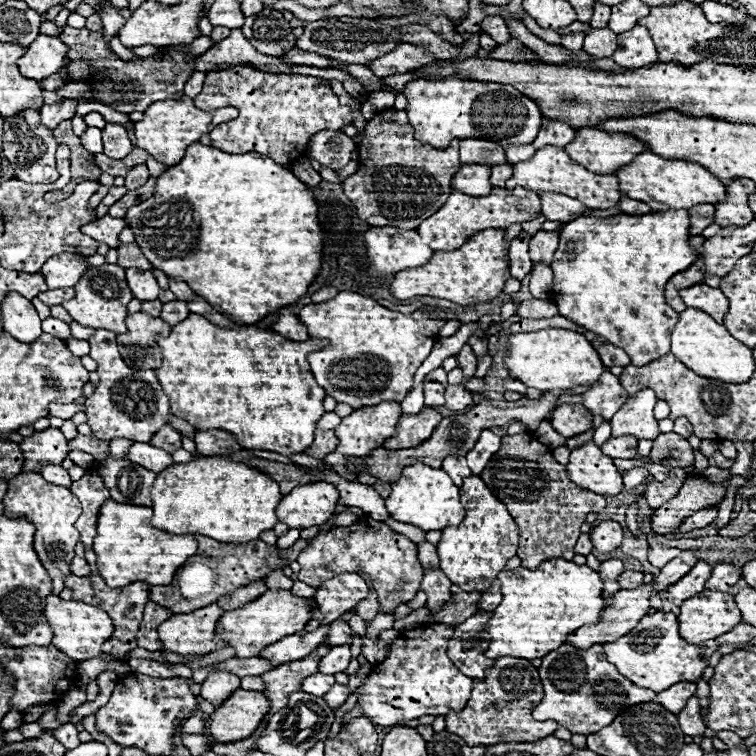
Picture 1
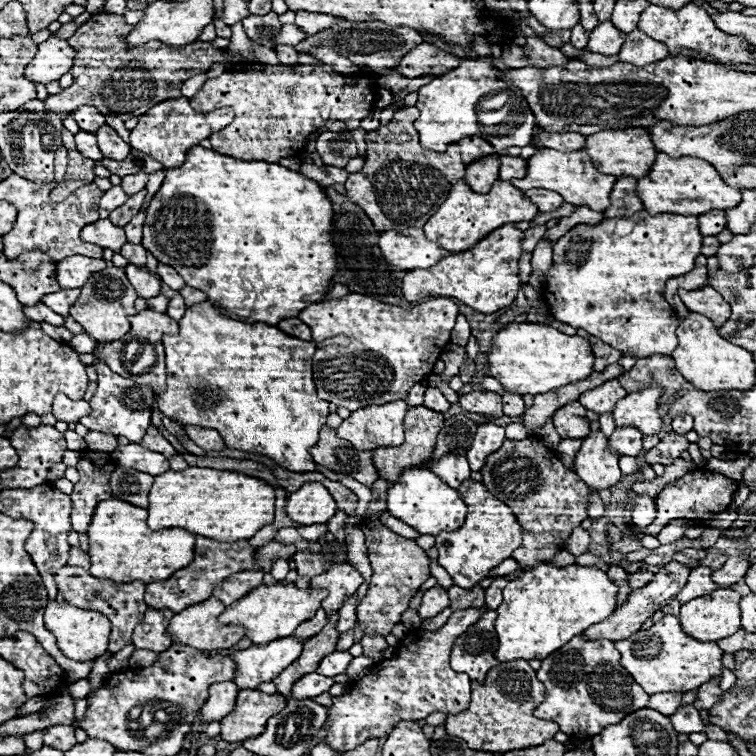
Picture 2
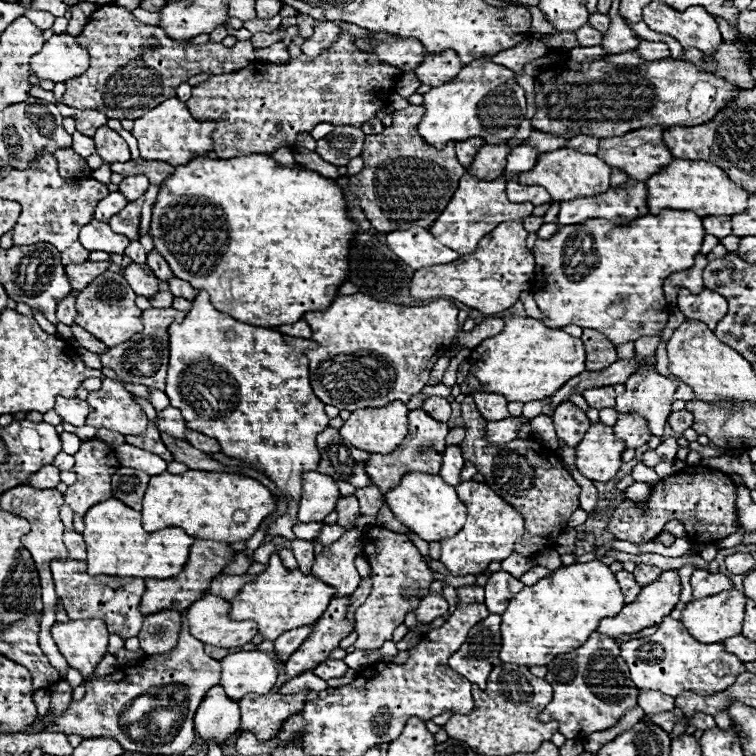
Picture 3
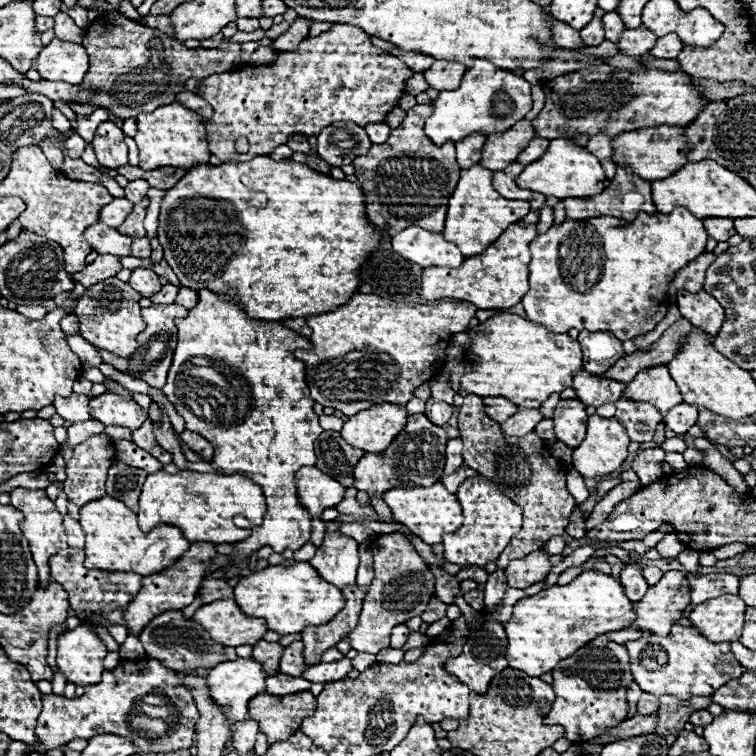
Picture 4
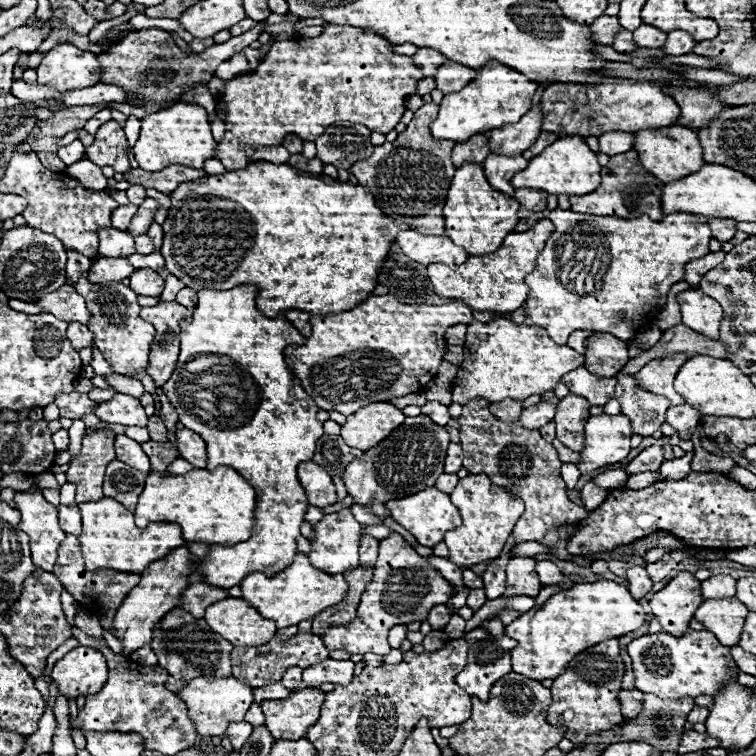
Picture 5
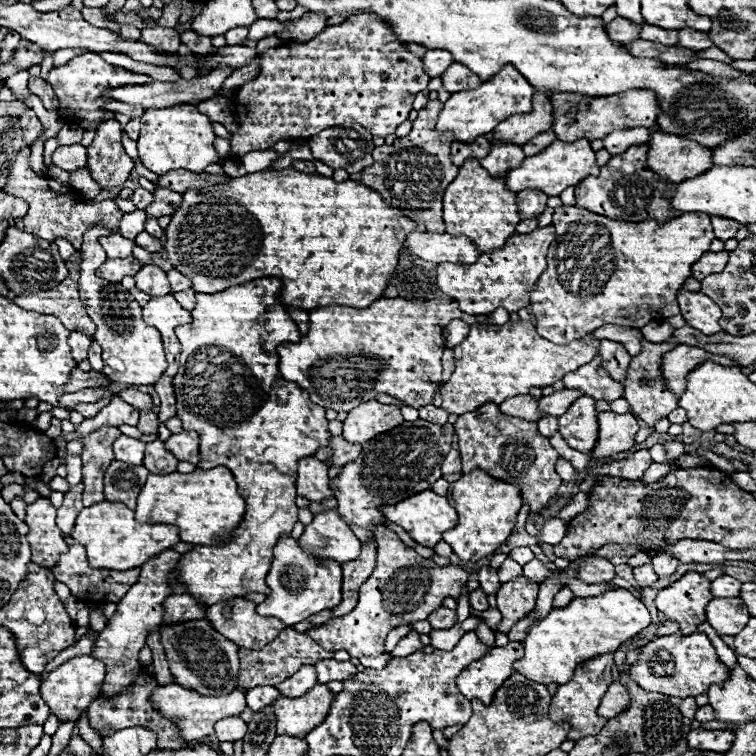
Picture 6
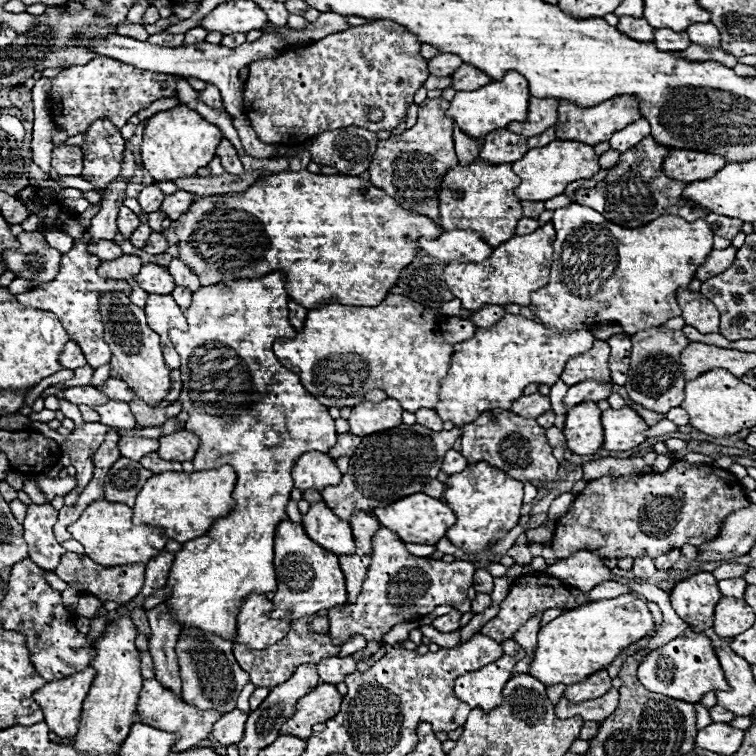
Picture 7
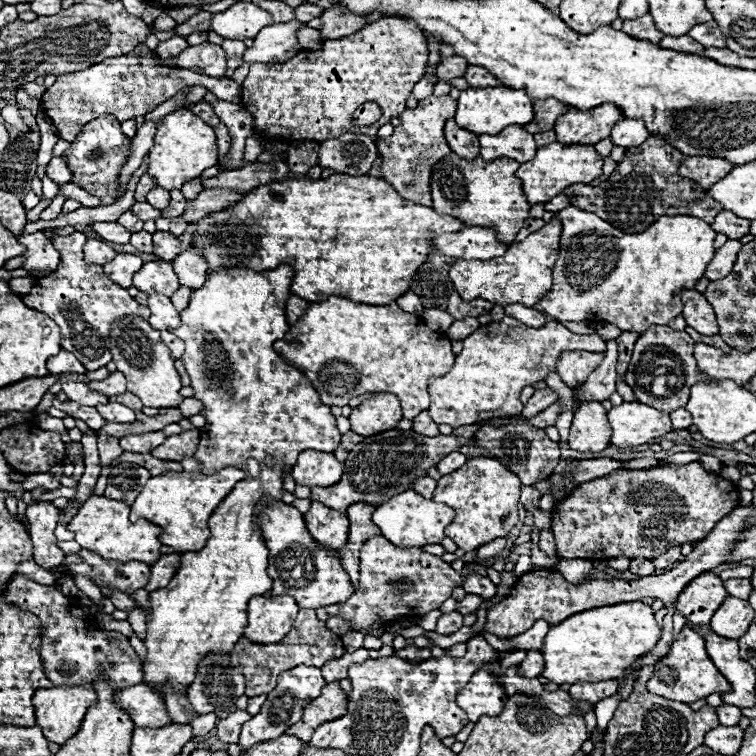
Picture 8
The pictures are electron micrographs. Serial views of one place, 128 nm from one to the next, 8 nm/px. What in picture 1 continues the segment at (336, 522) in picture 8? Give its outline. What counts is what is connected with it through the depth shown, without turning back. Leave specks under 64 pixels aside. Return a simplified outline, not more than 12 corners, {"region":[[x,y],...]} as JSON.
{"region":[[354,572],[324,582],[314,594],[322,626],[368,596]]}

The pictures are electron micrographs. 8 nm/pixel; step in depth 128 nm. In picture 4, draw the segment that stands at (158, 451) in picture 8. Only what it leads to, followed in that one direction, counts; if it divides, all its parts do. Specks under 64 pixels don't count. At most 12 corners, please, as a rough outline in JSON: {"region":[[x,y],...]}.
{"region":[[184,430],[182,442],[206,460],[214,448],[200,434]]}

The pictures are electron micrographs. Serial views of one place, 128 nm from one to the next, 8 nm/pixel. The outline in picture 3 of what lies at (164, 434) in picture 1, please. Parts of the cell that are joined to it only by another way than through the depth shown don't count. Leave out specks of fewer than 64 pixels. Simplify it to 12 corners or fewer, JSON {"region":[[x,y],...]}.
{"region":[[151,422],[140,436],[126,436],[126,444],[160,454],[166,462],[174,456],[162,444]]}

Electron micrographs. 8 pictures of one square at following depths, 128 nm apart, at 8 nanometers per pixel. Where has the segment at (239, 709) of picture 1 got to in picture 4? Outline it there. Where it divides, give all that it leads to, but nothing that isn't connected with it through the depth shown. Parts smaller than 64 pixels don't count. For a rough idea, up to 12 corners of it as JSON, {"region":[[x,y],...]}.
{"region":[[310,692],[258,694],[248,718],[268,744],[288,740],[316,710]]}

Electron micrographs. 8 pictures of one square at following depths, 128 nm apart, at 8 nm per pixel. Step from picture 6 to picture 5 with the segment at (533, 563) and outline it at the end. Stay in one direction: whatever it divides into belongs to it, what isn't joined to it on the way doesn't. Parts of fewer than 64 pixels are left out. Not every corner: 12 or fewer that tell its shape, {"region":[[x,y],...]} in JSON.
{"region":[[538,561],[536,573],[543,585],[558,584],[563,590],[565,583],[564,575],[554,563]]}

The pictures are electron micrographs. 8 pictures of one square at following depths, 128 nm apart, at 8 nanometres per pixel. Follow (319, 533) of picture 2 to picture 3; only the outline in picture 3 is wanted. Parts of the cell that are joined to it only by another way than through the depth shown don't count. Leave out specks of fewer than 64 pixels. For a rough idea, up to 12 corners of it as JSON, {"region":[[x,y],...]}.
{"region":[[324,524],[314,542],[328,546],[346,530],[338,524]]}

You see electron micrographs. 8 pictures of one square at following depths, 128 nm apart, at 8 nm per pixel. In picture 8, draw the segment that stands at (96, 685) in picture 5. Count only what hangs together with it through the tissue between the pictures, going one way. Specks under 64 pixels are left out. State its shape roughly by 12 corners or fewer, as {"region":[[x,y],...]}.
{"region":[[92,684],[36,690],[36,724],[64,744],[96,702]]}

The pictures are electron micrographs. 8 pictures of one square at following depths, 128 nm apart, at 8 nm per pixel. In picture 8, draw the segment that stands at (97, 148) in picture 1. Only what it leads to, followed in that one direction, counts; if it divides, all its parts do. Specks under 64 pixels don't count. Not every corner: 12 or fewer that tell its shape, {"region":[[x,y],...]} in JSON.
{"region":[[52,156],[46,172],[56,184],[72,180],[64,156]]}

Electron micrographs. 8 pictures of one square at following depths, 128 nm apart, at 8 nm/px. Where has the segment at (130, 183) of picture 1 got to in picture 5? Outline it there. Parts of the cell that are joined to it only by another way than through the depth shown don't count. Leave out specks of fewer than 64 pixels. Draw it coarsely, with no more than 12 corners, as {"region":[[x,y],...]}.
{"region":[[140,184],[126,190],[128,200],[136,206],[144,202],[146,190]]}

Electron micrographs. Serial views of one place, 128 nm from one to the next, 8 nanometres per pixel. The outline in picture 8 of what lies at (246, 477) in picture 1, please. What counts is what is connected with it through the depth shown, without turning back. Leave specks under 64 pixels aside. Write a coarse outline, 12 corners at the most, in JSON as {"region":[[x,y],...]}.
{"region":[[166,472],[146,482],[130,518],[162,528],[176,552],[200,550],[208,518],[248,474]]}

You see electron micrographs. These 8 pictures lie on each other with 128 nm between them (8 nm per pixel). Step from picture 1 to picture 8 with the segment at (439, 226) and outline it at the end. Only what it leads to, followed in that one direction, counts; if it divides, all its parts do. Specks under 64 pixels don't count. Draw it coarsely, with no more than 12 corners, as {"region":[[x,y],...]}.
{"region":[[448,154],[432,208],[510,244],[530,204],[506,158]]}

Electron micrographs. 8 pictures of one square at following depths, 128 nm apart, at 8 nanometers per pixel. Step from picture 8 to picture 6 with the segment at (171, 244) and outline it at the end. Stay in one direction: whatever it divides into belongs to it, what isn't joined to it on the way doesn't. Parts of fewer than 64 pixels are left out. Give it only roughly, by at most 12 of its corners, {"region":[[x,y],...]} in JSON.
{"region":[[148,232],[136,236],[136,244],[148,252],[162,250],[162,242]]}

